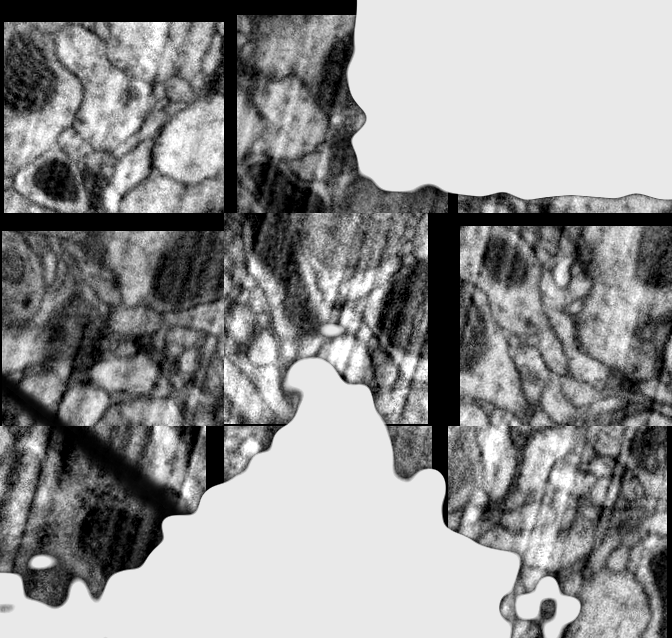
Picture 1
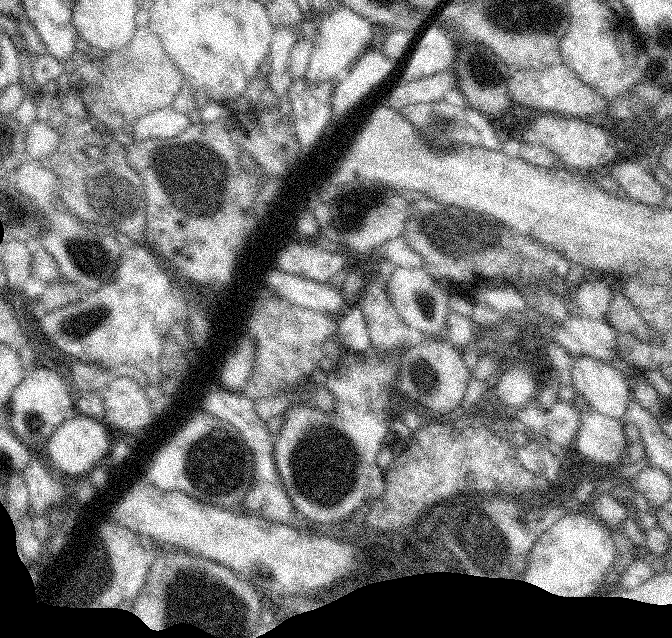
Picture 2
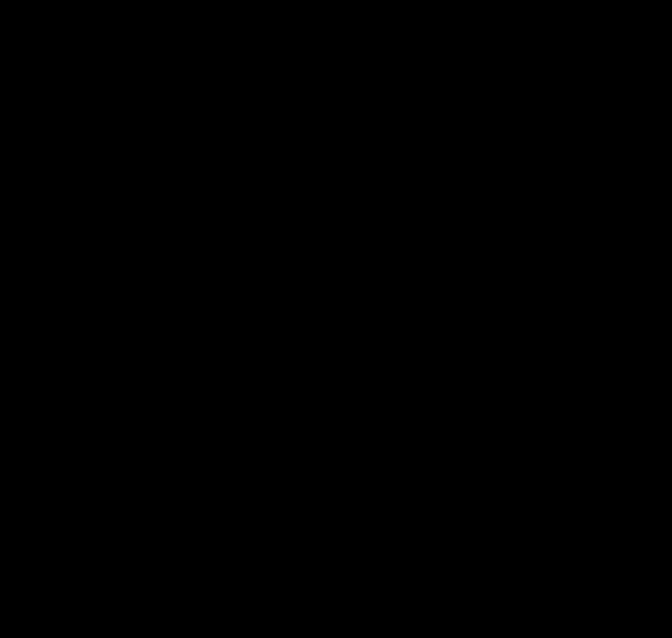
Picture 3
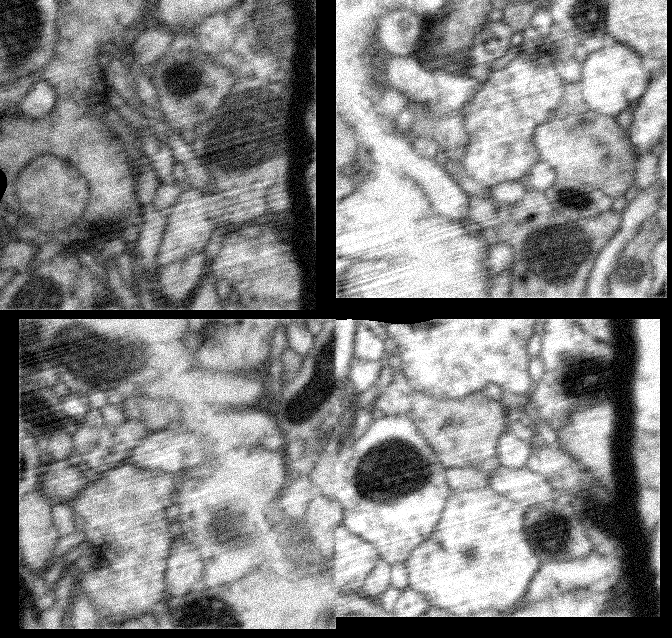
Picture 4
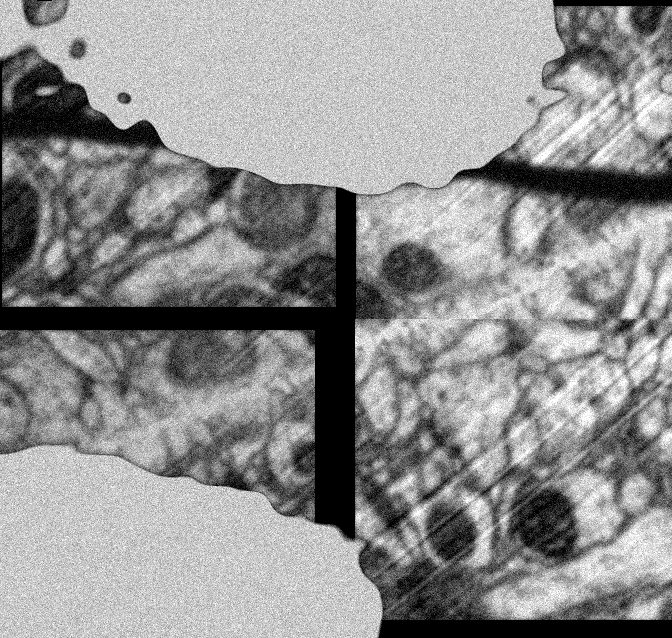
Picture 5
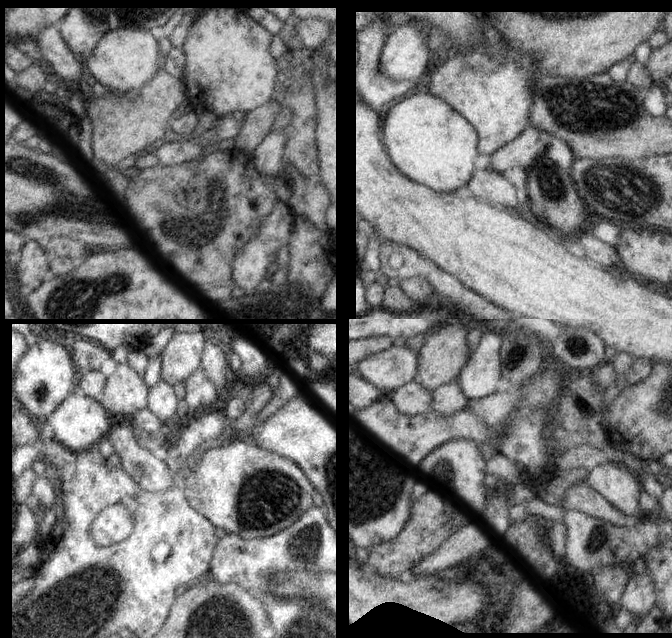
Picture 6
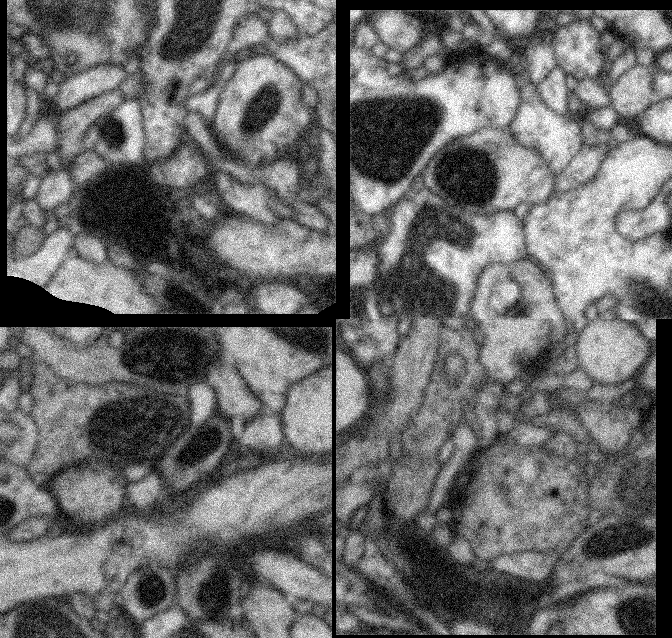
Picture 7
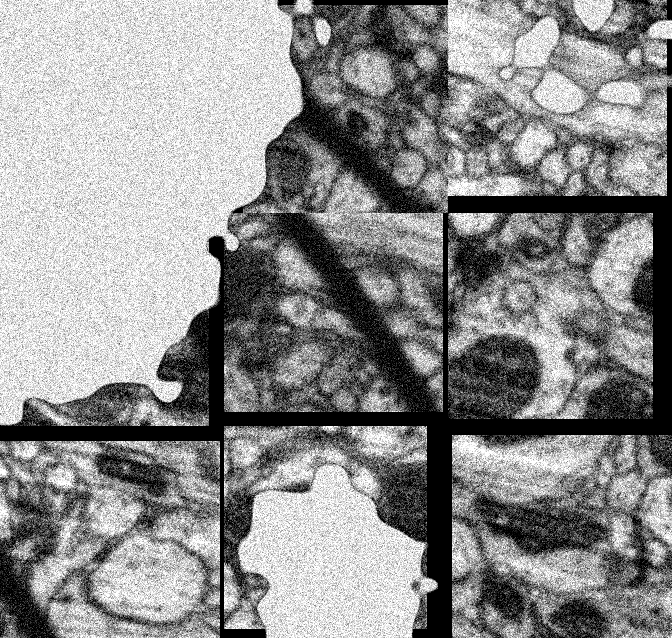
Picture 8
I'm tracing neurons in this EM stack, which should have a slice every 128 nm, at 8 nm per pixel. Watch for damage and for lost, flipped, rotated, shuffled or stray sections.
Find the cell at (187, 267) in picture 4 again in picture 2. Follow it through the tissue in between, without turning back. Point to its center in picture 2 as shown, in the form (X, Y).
(601, 439)

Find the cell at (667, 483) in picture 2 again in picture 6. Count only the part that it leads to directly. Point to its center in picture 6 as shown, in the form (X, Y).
(638, 599)

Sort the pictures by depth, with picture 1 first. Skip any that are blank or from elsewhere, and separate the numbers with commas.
1, 4, 5, 2, 8, 6, 7

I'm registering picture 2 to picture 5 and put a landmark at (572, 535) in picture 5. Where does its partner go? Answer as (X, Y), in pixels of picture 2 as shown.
(194, 479)

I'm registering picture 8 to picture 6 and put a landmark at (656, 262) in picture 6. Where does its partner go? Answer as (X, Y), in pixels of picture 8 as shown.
(612, 24)

